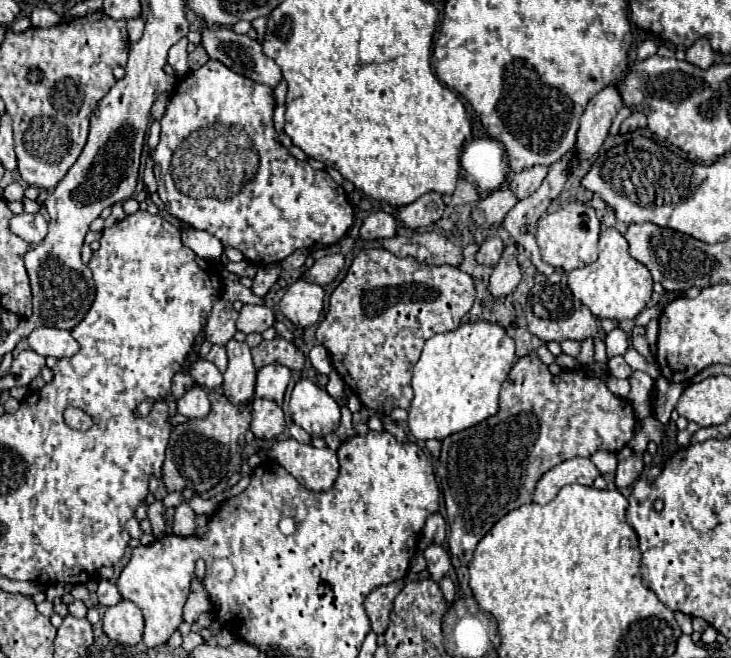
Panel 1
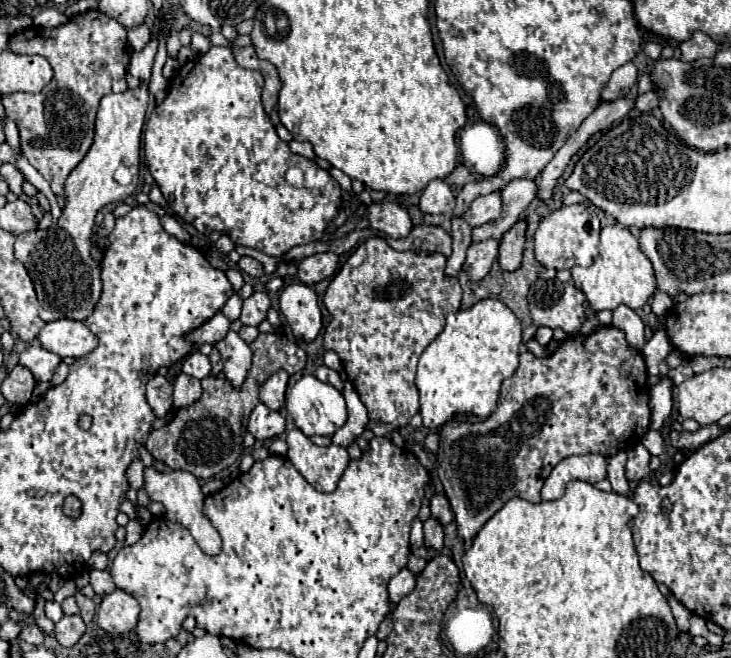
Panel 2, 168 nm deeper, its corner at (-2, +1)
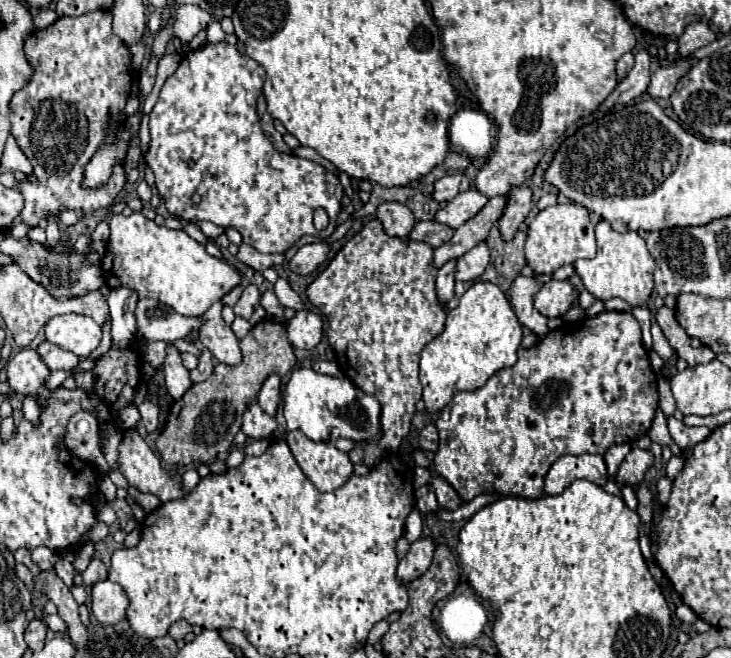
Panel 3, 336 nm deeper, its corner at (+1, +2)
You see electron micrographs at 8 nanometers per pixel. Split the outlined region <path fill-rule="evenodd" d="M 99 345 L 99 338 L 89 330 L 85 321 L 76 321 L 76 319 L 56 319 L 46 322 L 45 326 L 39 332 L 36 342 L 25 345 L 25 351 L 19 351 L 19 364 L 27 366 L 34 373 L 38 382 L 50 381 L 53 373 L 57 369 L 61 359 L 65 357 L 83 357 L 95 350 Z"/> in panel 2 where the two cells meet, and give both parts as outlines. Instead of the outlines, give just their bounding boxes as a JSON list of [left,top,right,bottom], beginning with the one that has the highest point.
[[36,318,99,360],[19,342,62,382]]

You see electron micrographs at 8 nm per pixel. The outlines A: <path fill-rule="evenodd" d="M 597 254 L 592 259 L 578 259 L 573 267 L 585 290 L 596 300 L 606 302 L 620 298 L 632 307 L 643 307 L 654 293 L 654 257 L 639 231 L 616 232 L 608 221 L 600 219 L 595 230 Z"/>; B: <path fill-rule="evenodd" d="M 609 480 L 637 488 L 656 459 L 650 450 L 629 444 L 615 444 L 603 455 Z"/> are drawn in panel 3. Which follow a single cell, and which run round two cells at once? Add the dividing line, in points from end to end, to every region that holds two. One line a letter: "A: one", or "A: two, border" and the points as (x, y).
A: one
B: two, border (632, 446), (616, 469), (615, 477), (617, 481)

